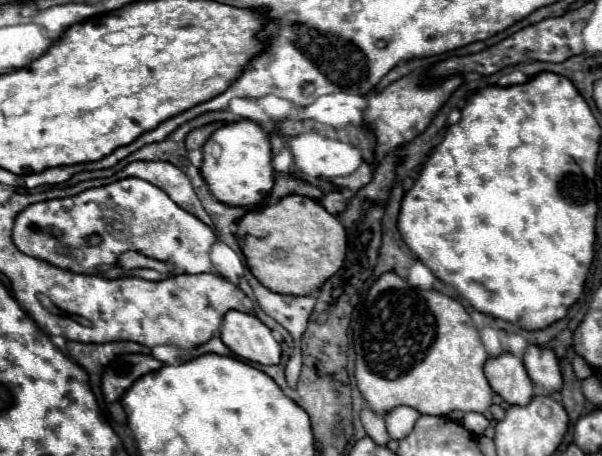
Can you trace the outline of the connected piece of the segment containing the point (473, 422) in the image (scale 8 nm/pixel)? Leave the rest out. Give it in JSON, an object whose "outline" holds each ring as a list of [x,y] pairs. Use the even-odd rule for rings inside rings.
{"outline":[[[470,412],[464,415],[462,425],[464,425],[466,429],[470,429],[470,433],[474,433],[476,437],[482,437],[482,433],[484,433],[484,429],[490,425],[490,421],[488,421],[483,414]]]}

